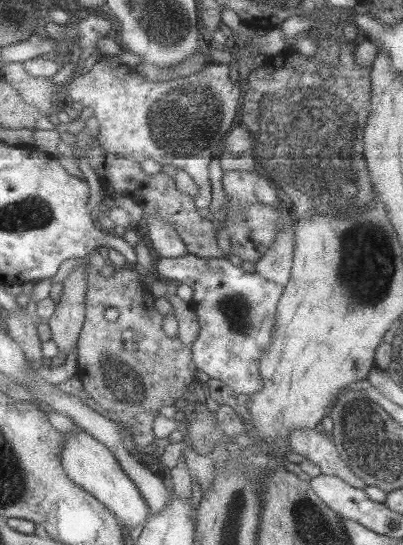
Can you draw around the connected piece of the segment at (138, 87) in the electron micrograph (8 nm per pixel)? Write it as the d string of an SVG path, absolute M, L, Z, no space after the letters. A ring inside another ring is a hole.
M105 54L100 55L100 57L106 57L106 59L93 62L91 66L85 68L85 71L82 72L82 74L80 73L78 77L74 77L74 80L70 80L68 84L64 85L64 87L60 87L60 89L54 88L54 92L52 93L62 91L64 94L67 94L72 101L78 102L83 107L85 106L92 110L92 116L96 118L96 122L98 123L97 141L107 153L112 154L113 156L132 160L135 163L140 163L142 160L151 158L162 166L164 164L171 164L176 169L186 172L197 186L197 194L193 198L194 208L196 208L198 214L203 219L209 219L210 196L212 196L212 194L210 193L210 181L208 180L208 162L210 162L210 159L214 156L214 154L217 154L222 147L223 141L227 136L227 132L230 130L230 126L232 126L232 118L234 118L236 110L238 110L238 96L240 96L239 83L237 81L232 82L228 76L230 67L225 64L204 61L204 63L206 63L206 67L202 68L202 70L197 73L183 77L178 76L177 78L174 78L174 80L168 80L166 82L150 82L146 81L139 72L134 70L134 67L130 68L128 65L114 64L110 59L110 56L108 58L108 55Z

